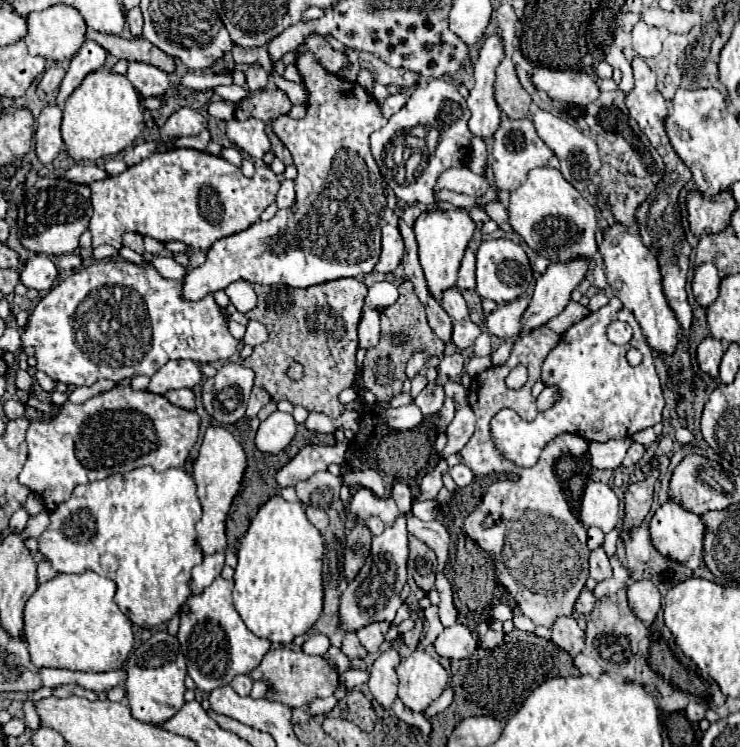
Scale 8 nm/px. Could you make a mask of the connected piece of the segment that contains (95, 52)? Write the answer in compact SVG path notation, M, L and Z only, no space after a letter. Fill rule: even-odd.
M86 40L86 44L78 50L78 54L70 62L70 68L56 92L56 104L62 108L64 100L80 86L84 76L102 68L104 60L106 60L106 50L92 40Z

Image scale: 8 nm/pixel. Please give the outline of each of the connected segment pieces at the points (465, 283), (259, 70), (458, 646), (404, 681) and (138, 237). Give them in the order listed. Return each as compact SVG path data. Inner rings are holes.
M470 246L470 248L466 250L466 256L464 256L462 266L460 266L460 272L458 272L458 282L456 282L456 286L458 286L460 292L464 292L464 290L474 290L474 288L476 288L476 280L474 280L474 260L476 260L476 256L474 256L474 250L472 250L472 246Z
M258 64L248 66L244 74L246 74L246 86L248 86L250 92L258 92L258 90L262 90L262 88L266 86L266 82L268 82L268 74L266 74L264 68L258 66Z
M454 624L450 628L444 628L444 632L436 638L434 648L442 658L462 660L476 650L476 640L464 624Z
M416 650L398 664L398 698L414 712L422 712L446 686L446 670L424 650Z
M126 232L124 234L124 246L128 246L130 250L134 250L138 254L144 254L144 238L142 238L142 234Z

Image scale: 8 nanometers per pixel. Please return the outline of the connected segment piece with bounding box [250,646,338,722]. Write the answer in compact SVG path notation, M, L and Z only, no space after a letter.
M272 648L266 652L264 660L256 670L250 672L252 680L264 680L268 684L266 698L288 704L292 708L292 722L306 722L306 704L314 698L326 698L338 688L338 672L322 656L308 656L304 652L294 652L290 648Z

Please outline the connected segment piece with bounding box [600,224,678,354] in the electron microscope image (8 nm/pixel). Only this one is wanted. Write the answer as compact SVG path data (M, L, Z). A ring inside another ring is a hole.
M614 224L606 230L604 242L600 244L600 254L606 266L606 278L614 296L622 300L622 304L636 316L648 344L658 350L660 354L670 354L678 342L678 320L670 310L664 292L662 292L662 278L658 270L658 260L652 252L642 244L638 234L628 234L624 226Z

